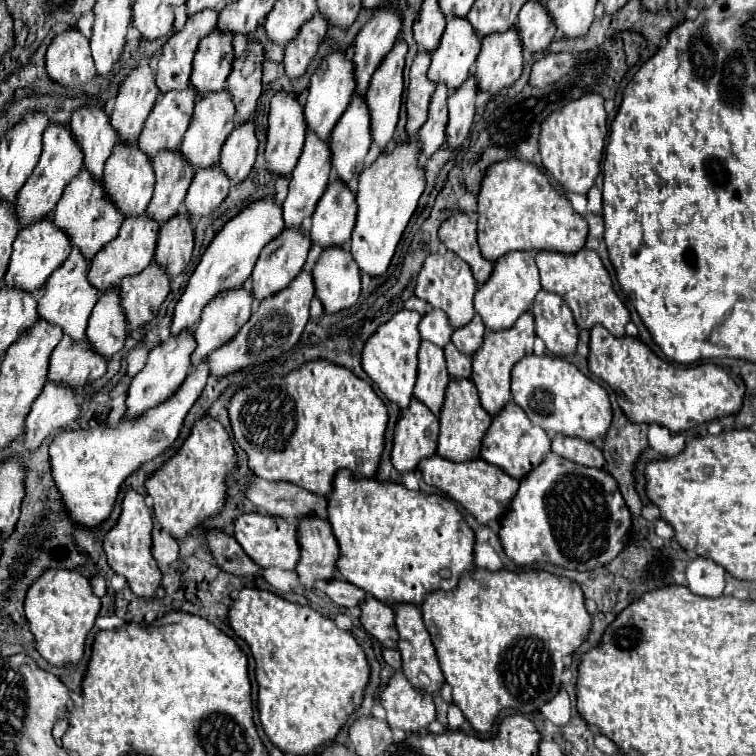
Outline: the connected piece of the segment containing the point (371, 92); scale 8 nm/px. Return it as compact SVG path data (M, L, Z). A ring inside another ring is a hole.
M398 40L394 44L394 48L390 50L390 54L386 54L386 58L382 60L382 66L378 66L378 70L372 76L370 88L366 92L366 104L370 110L370 130L372 130L372 142L380 148L380 152L384 152L386 144L394 138L394 128L398 124L398 112L400 112L400 100L402 100L402 70L404 70L404 56L408 52L408 46L404 40Z

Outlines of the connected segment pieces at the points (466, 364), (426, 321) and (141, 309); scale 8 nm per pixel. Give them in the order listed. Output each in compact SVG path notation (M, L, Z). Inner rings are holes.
M452 344L444 348L446 362L448 362L448 372L452 378L470 378L472 374L472 362L464 354L460 354Z
M428 310L428 314L420 322L420 334L422 340L434 342L444 348L446 344L452 342L454 328L448 324L448 318L446 314L442 314L442 310Z
M152 262L146 270L120 282L120 308L128 328L136 330L152 322L170 292L168 276Z

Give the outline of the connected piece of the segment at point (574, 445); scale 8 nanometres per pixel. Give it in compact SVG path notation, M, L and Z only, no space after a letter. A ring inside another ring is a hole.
M554 436L552 438L552 452L576 462L580 466L588 468L604 468L604 454L600 448L596 448L590 442L584 442L580 438L568 438L568 436Z

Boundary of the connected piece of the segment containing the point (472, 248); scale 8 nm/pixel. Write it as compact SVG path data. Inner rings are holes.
M454 214L450 216L438 230L438 236L442 244L458 254L462 260L466 260L472 268L472 274L478 284L486 282L494 270L494 264L482 258L480 246L476 242L476 222L470 220L466 214Z

